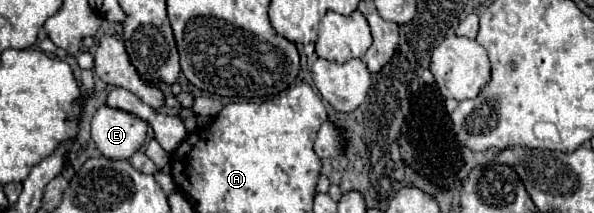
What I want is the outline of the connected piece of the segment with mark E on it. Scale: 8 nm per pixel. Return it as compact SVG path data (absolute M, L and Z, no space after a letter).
M102 105L92 117L92 139L104 157L130 159L144 143L148 123L128 111Z

